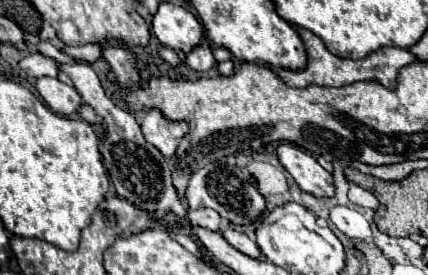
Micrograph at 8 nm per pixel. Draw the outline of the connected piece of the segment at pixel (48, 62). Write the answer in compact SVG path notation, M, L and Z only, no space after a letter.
M36 52L36 54L28 54L24 56L18 66L28 74L28 76L34 76L34 78L42 78L42 76L56 76L58 74L58 66L56 66L56 60Z

